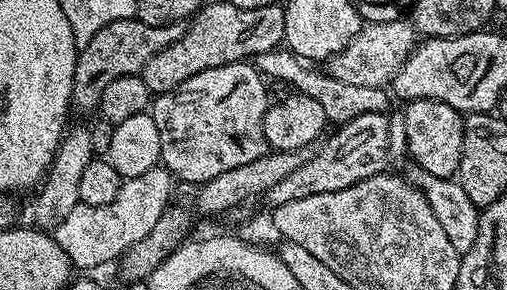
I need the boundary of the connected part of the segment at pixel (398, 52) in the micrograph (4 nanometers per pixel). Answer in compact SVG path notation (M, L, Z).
M404 17L386 22L370 22L362 25L361 31L349 41L347 48L328 59L327 73L335 76L335 80L343 80L343 84L360 84L366 88L388 87L418 42L419 35L413 29L412 21Z

